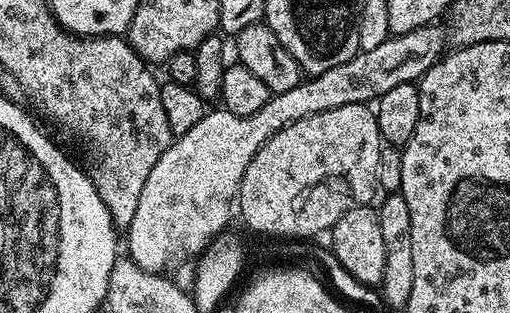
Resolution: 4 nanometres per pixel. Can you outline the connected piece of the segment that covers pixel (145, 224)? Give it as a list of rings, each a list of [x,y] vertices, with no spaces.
[[[439,24],[422,26],[404,34],[391,34],[383,44],[378,44],[377,48],[360,50],[345,64],[329,68],[329,72],[304,77],[303,81],[297,84],[297,88],[289,88],[289,92],[272,94],[271,99],[258,112],[253,112],[253,116],[237,116],[222,108],[208,109],[201,116],[201,120],[197,120],[195,127],[189,128],[189,132],[178,135],[172,141],[170,148],[157,160],[157,164],[153,164],[153,172],[149,172],[145,188],[141,188],[141,196],[137,200],[137,212],[133,212],[133,220],[125,228],[127,234],[125,250],[128,257],[145,271],[162,273],[166,271],[167,266],[181,261],[184,257],[194,259],[201,255],[207,246],[218,239],[215,237],[226,228],[227,221],[231,218],[231,210],[233,214],[233,203],[239,193],[241,180],[245,176],[245,168],[249,168],[253,156],[257,156],[259,149],[278,130],[284,130],[290,122],[296,122],[305,116],[341,108],[345,104],[374,103],[379,95],[397,88],[397,84],[418,83],[424,72],[444,53],[448,42],[444,27]]]

